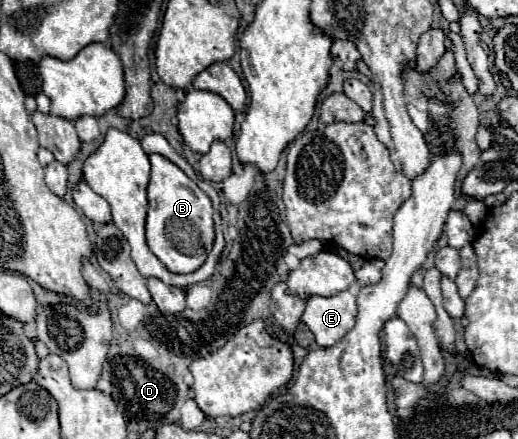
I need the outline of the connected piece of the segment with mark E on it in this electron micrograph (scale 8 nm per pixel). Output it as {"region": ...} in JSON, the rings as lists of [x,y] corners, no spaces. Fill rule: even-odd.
{"region":[[[351,291],[335,297],[311,297],[305,305],[303,323],[311,329],[321,349],[337,345],[357,323],[357,299]]]}

